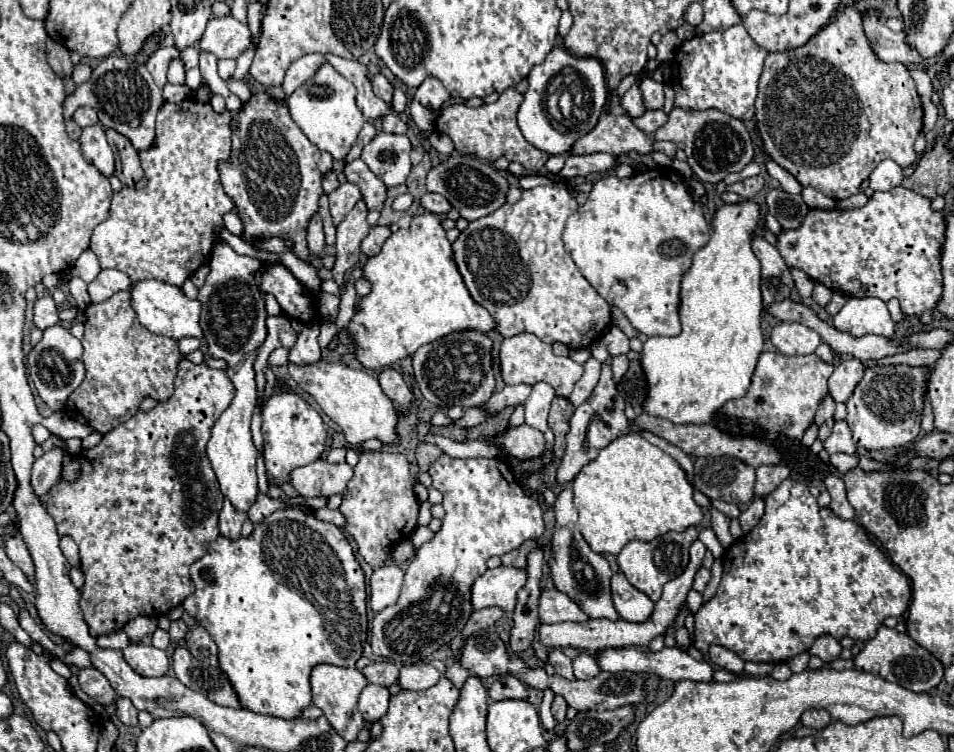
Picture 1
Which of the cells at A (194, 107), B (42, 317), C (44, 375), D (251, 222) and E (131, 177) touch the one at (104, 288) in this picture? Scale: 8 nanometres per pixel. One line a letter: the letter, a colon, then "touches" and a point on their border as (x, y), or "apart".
A: touches (119, 270)
B: apart
C: apart
D: apart
E: apart

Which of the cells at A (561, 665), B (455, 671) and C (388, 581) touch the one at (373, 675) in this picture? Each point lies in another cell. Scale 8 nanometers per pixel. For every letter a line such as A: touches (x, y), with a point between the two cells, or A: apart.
A: apart
B: apart
C: apart

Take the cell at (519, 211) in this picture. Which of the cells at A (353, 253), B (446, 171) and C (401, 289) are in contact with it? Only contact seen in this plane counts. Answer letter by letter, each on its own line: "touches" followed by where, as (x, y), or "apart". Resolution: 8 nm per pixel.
A: apart
B: touches (488, 214)
C: touches (468, 289)

